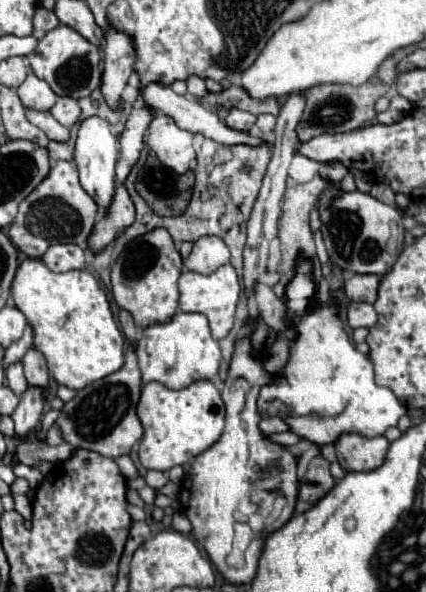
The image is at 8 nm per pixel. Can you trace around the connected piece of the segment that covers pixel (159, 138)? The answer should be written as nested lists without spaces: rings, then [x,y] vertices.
[[[166,115],[152,119],[146,143],[156,153],[156,157],[176,173],[186,173],[196,157],[192,147],[192,133],[180,129]]]

